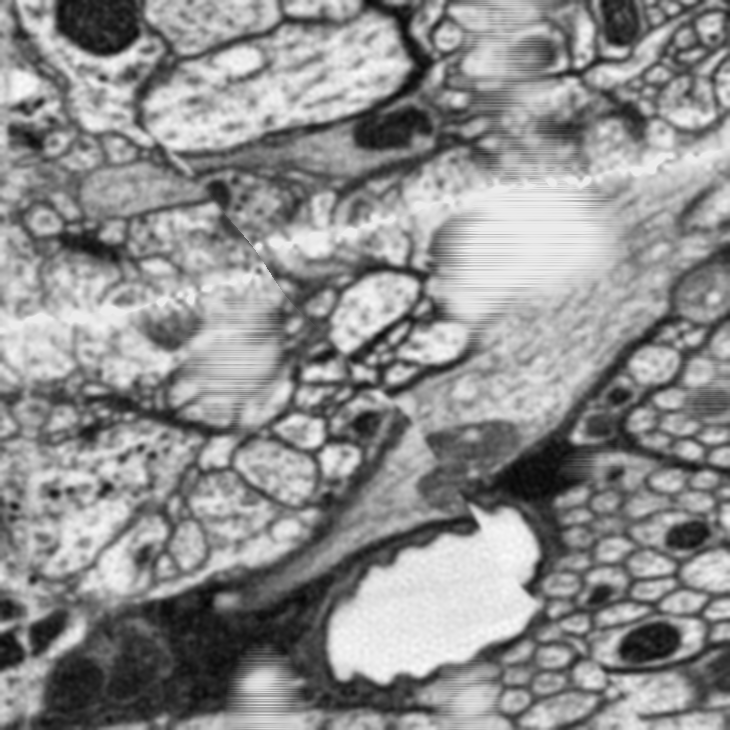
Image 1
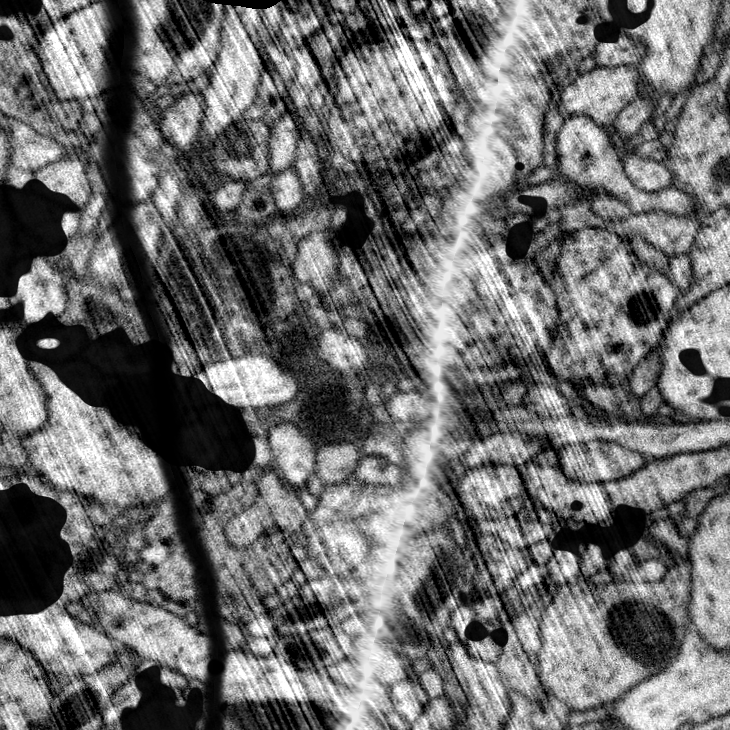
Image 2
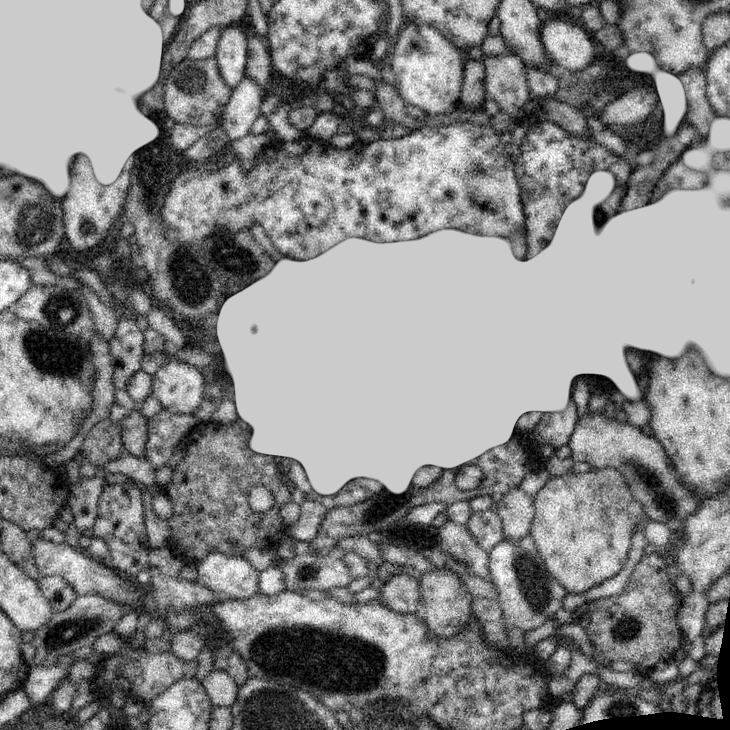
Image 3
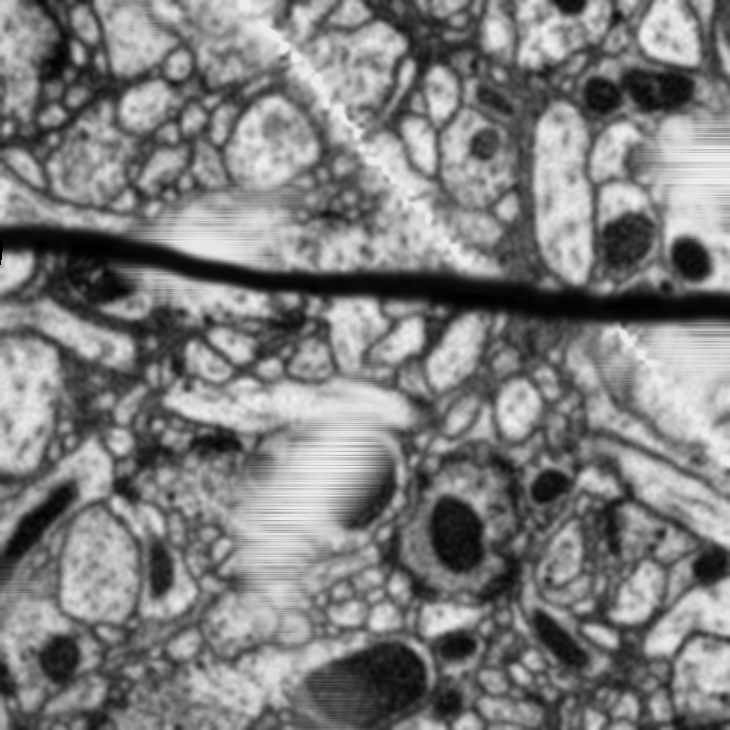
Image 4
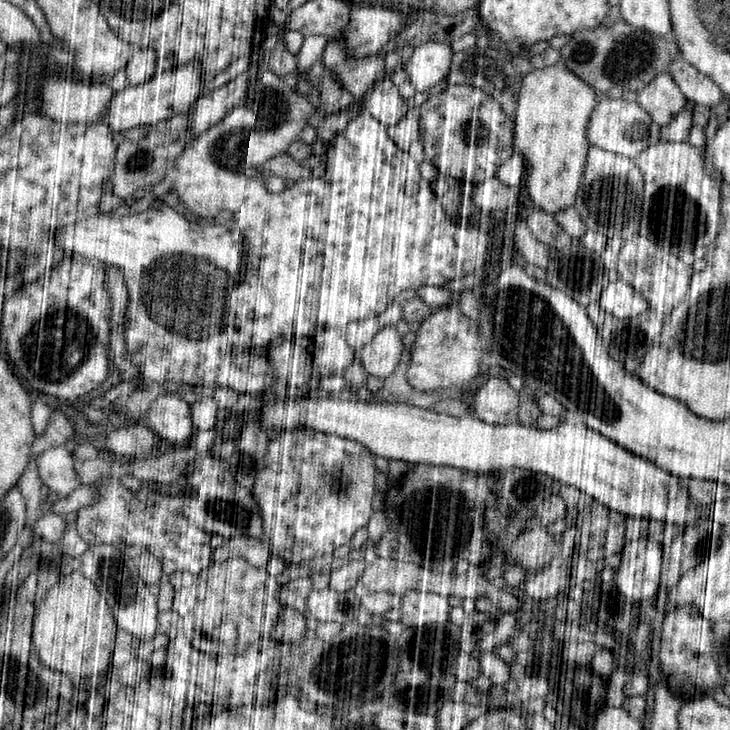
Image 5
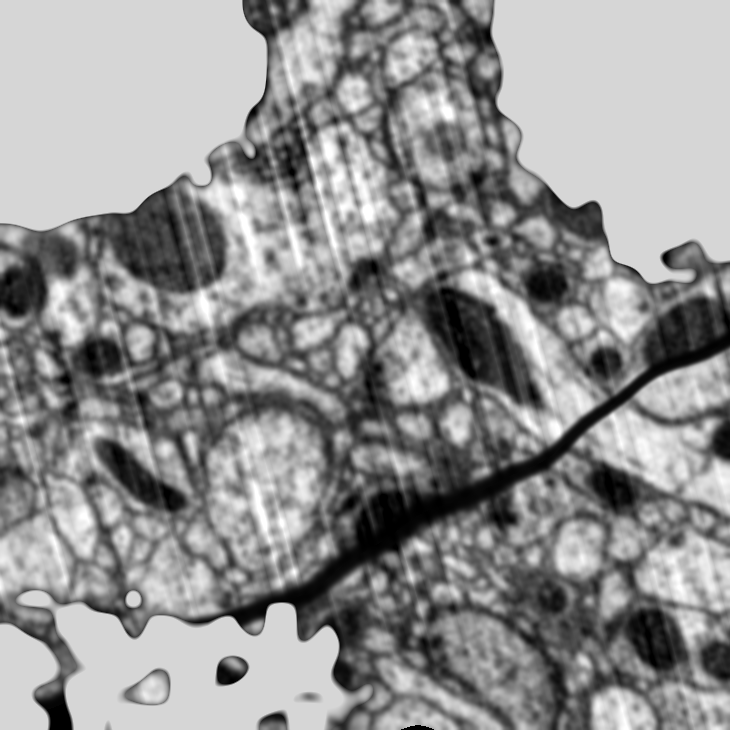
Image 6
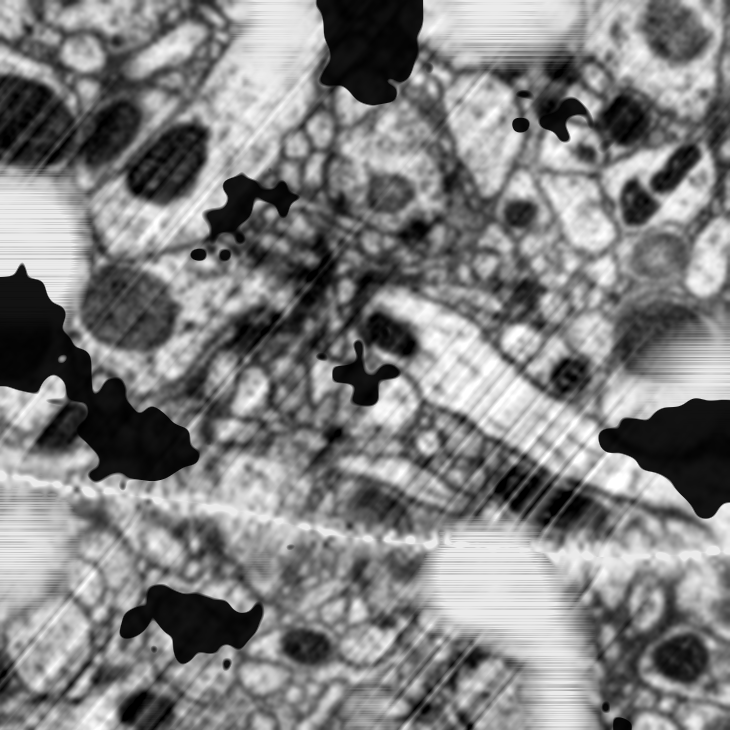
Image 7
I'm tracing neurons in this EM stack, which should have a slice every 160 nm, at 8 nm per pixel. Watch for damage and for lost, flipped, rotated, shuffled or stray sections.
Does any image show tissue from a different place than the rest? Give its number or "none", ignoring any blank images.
1

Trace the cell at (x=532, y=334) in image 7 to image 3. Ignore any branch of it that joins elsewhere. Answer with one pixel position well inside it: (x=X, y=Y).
(x=1, y=285)

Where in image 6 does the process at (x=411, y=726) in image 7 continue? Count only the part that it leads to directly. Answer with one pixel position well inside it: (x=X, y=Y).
(x=401, y=680)

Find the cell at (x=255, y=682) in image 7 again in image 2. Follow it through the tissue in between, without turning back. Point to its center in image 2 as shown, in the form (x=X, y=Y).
(x=407, y=699)

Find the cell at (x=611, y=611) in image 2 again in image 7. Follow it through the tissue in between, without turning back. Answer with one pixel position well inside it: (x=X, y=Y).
(x=50, y=644)

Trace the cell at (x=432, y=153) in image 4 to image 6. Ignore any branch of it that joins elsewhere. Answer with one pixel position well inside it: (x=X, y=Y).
(x=352, y=91)

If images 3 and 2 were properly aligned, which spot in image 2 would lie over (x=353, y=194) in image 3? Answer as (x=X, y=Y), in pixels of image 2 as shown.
(x=399, y=271)

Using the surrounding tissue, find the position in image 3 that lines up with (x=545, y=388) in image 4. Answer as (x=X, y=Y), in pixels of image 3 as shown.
(x=148, y=368)

